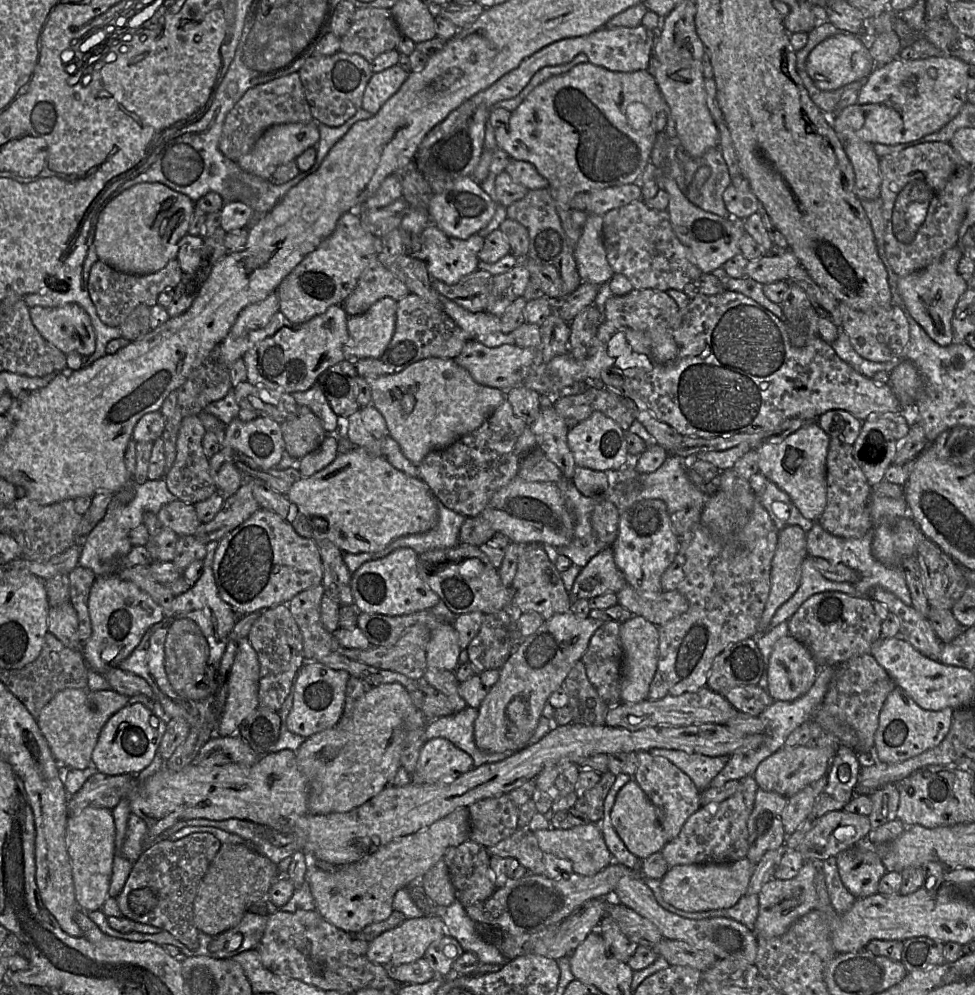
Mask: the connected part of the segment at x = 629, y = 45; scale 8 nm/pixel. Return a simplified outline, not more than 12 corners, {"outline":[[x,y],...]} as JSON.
{"outline":[[601,28],[524,59],[427,133],[430,149],[480,106],[518,95],[541,68],[580,53],[610,71],[648,70],[653,30]]}

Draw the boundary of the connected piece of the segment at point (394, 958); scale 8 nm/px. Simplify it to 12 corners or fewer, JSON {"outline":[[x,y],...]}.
{"outline":[[437,915],[405,919],[368,943],[374,964],[424,957],[446,934]]}

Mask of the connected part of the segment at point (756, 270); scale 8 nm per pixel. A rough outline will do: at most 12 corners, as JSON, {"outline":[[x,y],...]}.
{"outline":[[791,250],[749,261],[746,277],[763,285],[788,281],[800,265]]}

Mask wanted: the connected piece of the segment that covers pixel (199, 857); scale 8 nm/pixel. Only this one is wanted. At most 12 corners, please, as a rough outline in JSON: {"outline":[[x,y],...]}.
{"outline":[[153,843],[116,896],[123,917],[191,950],[193,903],[222,843]]}

